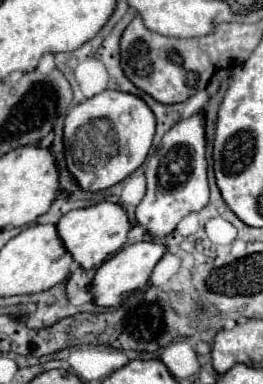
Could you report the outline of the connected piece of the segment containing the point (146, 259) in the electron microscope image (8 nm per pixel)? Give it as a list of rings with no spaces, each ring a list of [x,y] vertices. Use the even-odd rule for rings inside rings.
[[[143,241],[143,243],[129,245],[129,247],[121,249],[119,253],[115,253],[113,257],[109,257],[105,263],[101,263],[95,269],[95,275],[91,279],[89,293],[93,297],[93,303],[99,305],[99,307],[115,307],[129,295],[129,291],[143,289],[147,285],[149,277],[151,277],[153,267],[157,265],[157,261],[163,255],[165,255],[165,247],[163,245],[153,243],[153,241]]]

